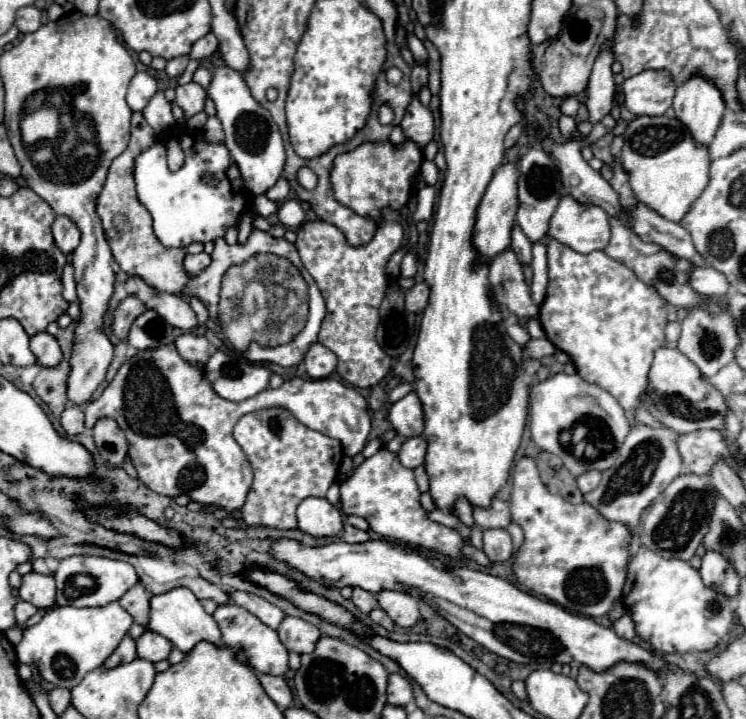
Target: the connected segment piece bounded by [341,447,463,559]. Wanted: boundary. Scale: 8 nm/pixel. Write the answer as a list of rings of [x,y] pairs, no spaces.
[[[383,447],[379,453],[365,459],[355,473],[341,483],[341,509],[345,515],[359,515],[367,519],[369,527],[383,537],[391,537],[419,549],[435,549],[459,559],[463,539],[453,529],[429,521],[427,511],[419,503],[419,495],[421,493],[417,489],[413,471],[399,463],[397,453],[391,453],[387,447]]]

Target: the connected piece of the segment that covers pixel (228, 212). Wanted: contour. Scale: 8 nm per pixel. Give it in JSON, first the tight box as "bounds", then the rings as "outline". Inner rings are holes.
{"bounds":[133,131,247,249],"outline":[[[189,131],[189,133],[193,133],[193,135],[189,135],[189,141],[181,141],[181,147],[185,153],[185,163],[179,171],[171,173],[167,169],[167,145],[163,141],[155,141],[151,147],[141,151],[135,157],[135,165],[133,165],[137,197],[139,197],[141,205],[153,217],[155,237],[165,247],[177,247],[177,249],[187,247],[189,243],[209,243],[209,241],[215,241],[217,237],[223,237],[227,233],[227,229],[237,227],[241,223],[241,215],[247,213],[247,211],[237,209],[237,203],[235,203],[237,199],[245,197],[245,191],[243,191],[243,183],[241,183],[241,173],[237,171],[237,165],[233,163],[229,149],[223,143],[207,141],[205,135],[201,135],[201,131]],[[203,173],[213,173],[219,179],[219,185],[211,187],[211,185],[201,183]]]}

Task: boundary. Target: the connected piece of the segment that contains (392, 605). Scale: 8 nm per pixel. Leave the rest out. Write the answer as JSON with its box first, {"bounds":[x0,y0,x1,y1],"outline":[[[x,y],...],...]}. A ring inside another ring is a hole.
{"bounds":[377,591,419,627],"outline":[[[379,591],[377,593],[379,607],[387,611],[387,615],[393,619],[399,627],[413,627],[419,621],[419,605],[417,599],[409,593],[399,591]]]}

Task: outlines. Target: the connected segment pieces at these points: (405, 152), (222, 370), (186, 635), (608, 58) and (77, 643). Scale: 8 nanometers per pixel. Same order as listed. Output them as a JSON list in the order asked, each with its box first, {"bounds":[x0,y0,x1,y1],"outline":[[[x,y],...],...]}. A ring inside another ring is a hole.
[{"bounds":[331,139,423,223],"outline":[[[405,139],[401,145],[393,145],[391,141],[361,143],[353,151],[337,155],[333,161],[331,187],[335,199],[341,205],[355,211],[357,215],[381,223],[383,209],[389,207],[393,211],[399,211],[401,207],[407,205],[421,163],[423,163],[423,151],[411,139]]]},{"bounds":[205,351,271,401],"outline":[[[215,351],[205,365],[205,375],[219,397],[243,401],[267,389],[271,371],[265,365],[249,363],[243,357]]]},{"bounds":[147,587,223,653],"outline":[[[177,587],[177,589],[171,589],[167,593],[151,597],[151,611],[149,611],[147,629],[167,637],[183,653],[189,653],[199,641],[209,641],[217,647],[223,645],[221,643],[221,631],[219,631],[215,619],[203,609],[199,599],[187,587]]]},{"bounds":[585,43,615,123],"outline":[[[607,43],[595,61],[589,87],[587,87],[585,105],[589,111],[589,123],[599,123],[613,107],[615,83],[613,83],[613,73],[611,73],[611,63],[613,63],[611,43]]]},{"bounds":[15,603,133,689],"outline":[[[109,603],[107,607],[93,609],[77,609],[77,607],[57,607],[43,615],[43,619],[23,631],[21,643],[15,647],[19,663],[35,665],[39,675],[55,687],[73,689],[81,679],[101,667],[105,659],[115,651],[123,635],[129,631],[133,619],[131,615],[117,603]]]}]

